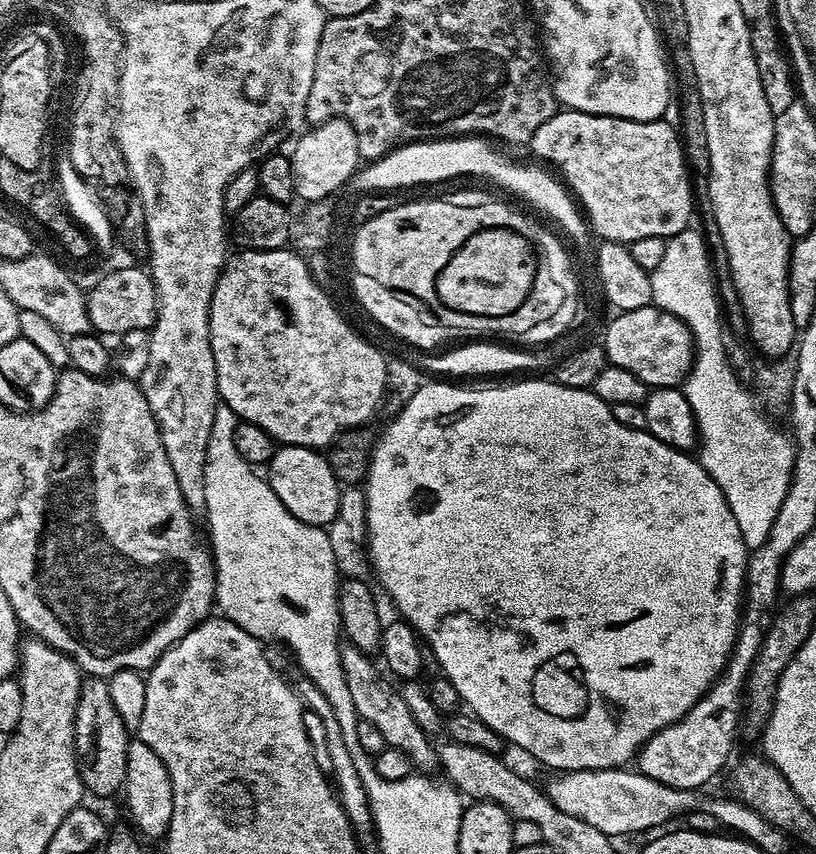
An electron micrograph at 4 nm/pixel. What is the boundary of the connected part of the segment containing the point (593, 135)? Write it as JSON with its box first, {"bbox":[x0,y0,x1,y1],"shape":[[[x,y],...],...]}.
{"bbox":[530,110,694,245],"shape":[[[560,110],[538,126],[530,148],[542,159],[553,160],[560,167],[559,175],[586,213],[591,231],[595,235],[597,232],[601,241],[629,245],[638,238],[671,238],[689,227],[688,219],[692,212],[694,216],[694,204],[692,208],[692,188],[688,185],[689,169],[686,167],[684,145],[677,129],[673,125],[671,128],[666,121],[664,118],[623,120],[617,116]]]}

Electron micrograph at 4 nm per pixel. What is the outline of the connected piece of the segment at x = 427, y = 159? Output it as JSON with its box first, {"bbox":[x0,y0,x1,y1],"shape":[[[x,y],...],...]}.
{"bbox":[350,134,590,244],"shape":[[[476,134],[463,138],[433,138],[423,142],[408,142],[403,146],[393,147],[381,160],[361,167],[352,177],[350,184],[356,188],[408,188],[411,184],[436,184],[439,180],[452,180],[455,176],[485,176],[486,179],[509,188],[514,195],[521,196],[538,211],[545,212],[553,221],[548,220],[568,240],[570,238],[576,244],[586,243],[588,236],[590,237],[590,228],[569,189],[555,175],[552,177],[540,168],[519,164],[518,161],[495,152],[491,146],[493,147],[487,139]]]}

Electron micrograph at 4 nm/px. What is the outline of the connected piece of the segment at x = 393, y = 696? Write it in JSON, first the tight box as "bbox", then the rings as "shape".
{"bbox":[340,643,438,774],"shape":[[[345,643],[341,647],[340,657],[342,670],[346,674],[346,686],[350,686],[350,695],[354,701],[357,717],[371,722],[382,733],[387,747],[400,749],[417,773],[432,774],[432,771],[435,773],[438,768],[436,744],[430,739],[428,733],[422,730],[422,726],[414,722],[414,714],[410,714],[410,706],[406,706],[400,688],[383,671],[380,673],[372,665],[373,657],[369,653],[358,650],[352,644]]]}

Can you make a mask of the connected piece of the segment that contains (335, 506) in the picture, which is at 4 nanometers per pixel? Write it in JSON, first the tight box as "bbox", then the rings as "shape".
{"bbox":[266,444,341,526],"shape":[[[297,444],[277,447],[266,465],[266,479],[274,494],[298,518],[307,524],[328,526],[340,515],[339,488],[341,483],[332,473],[327,459],[315,448],[303,448]]]}

